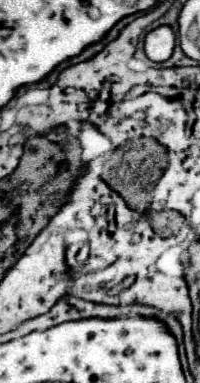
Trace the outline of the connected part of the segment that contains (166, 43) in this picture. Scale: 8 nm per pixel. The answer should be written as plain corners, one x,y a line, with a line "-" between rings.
162,25
162,27
152,29
146,35
146,39
144,39
144,51
146,51
148,59
160,63
160,61
170,59
172,51
174,51
174,43
176,43
174,31
170,27

